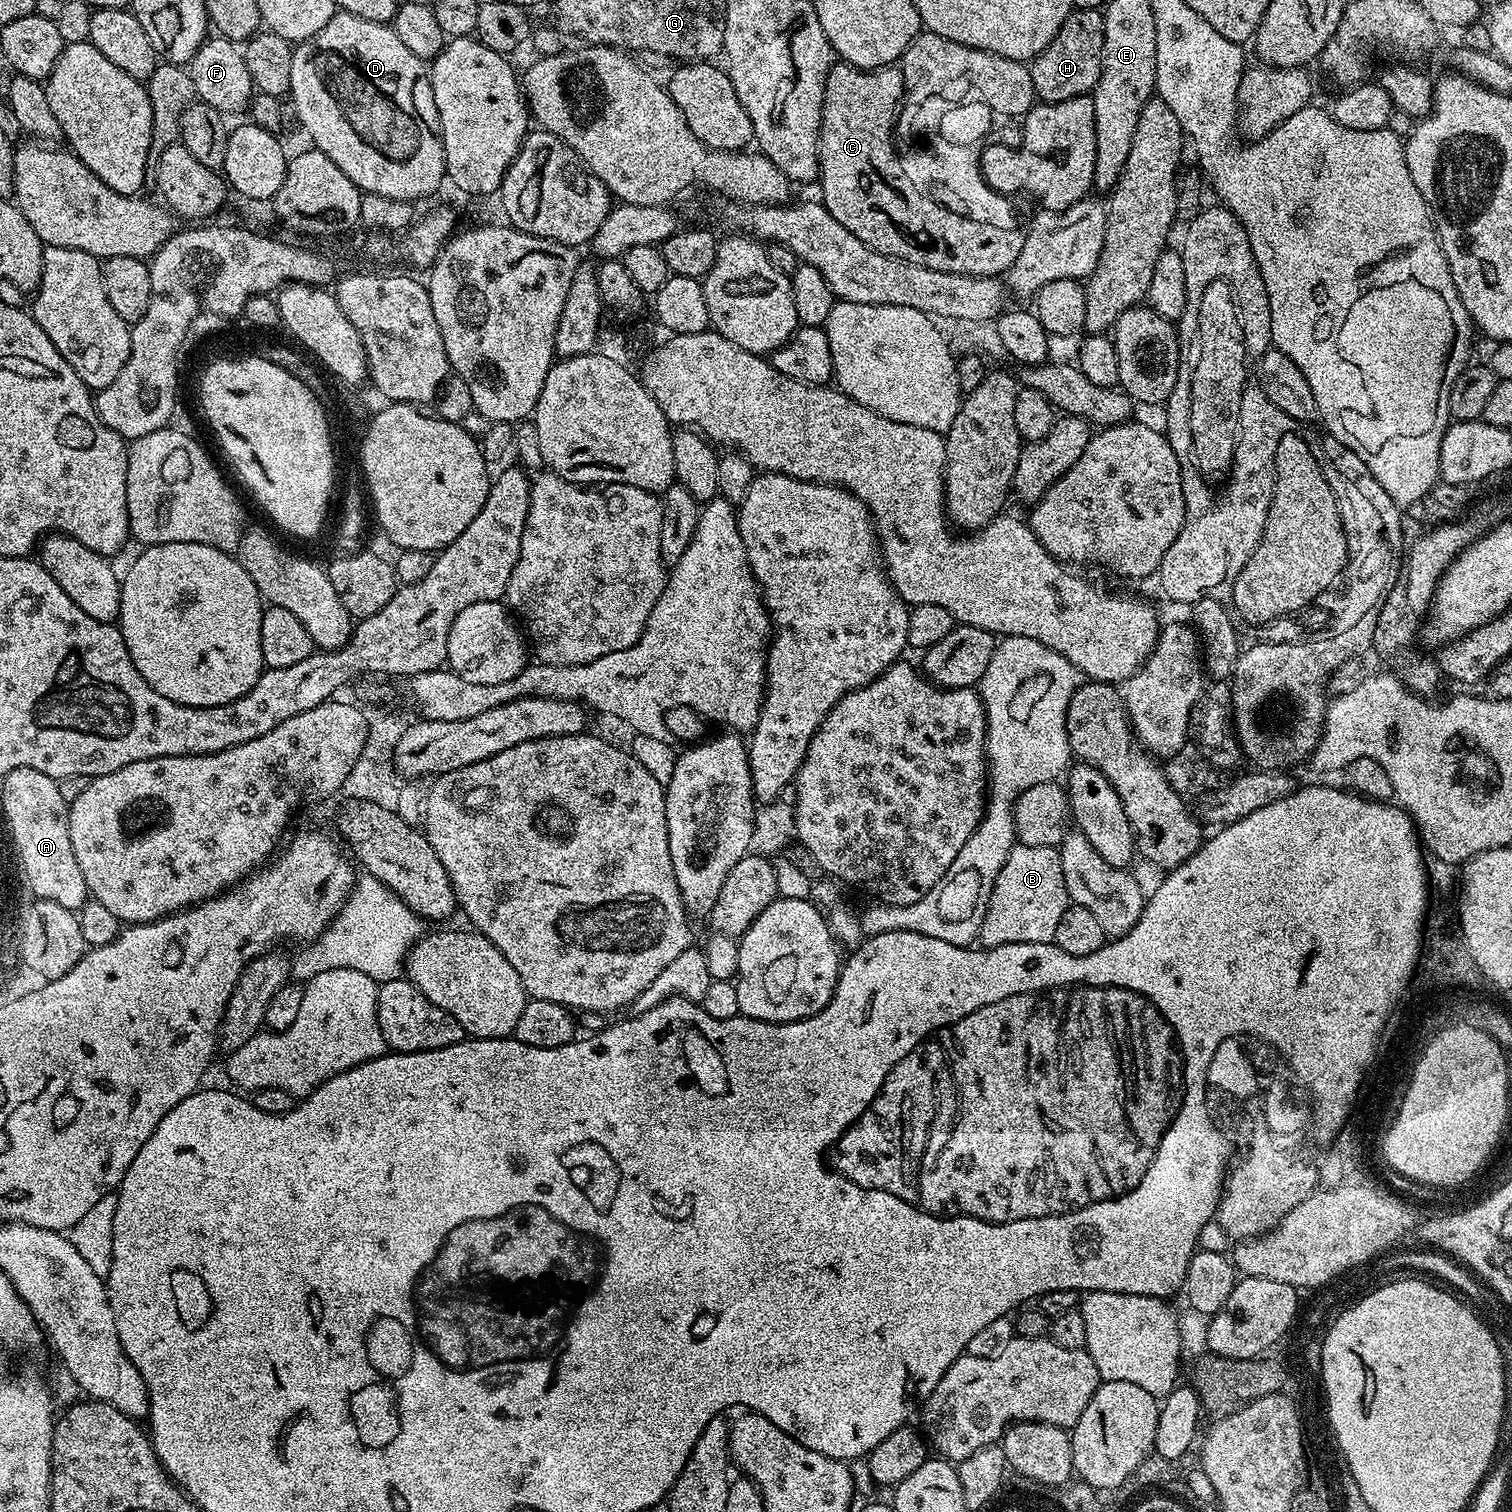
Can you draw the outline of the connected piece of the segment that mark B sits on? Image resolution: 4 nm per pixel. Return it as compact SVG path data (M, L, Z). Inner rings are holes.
M1017 843L1006 858L1006 866L998 870L986 918L978 937L980 948L997 948L1007 944L1051 944L1054 930L1068 909L1070 901L1066 882L1062 882L1062 864L1056 848L1026 846Z

